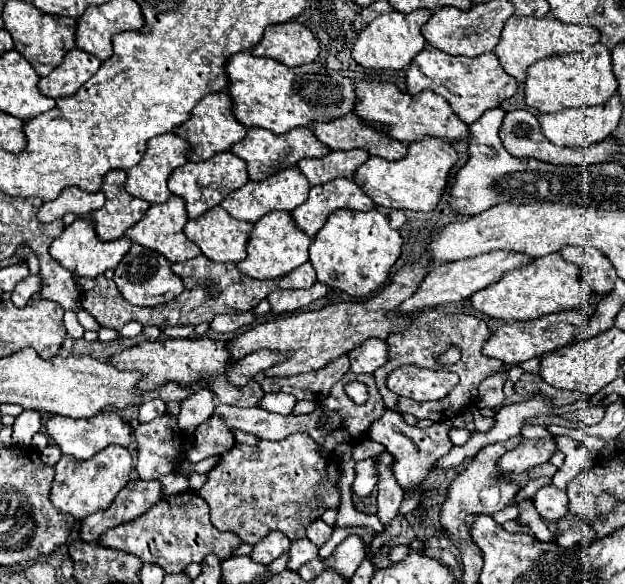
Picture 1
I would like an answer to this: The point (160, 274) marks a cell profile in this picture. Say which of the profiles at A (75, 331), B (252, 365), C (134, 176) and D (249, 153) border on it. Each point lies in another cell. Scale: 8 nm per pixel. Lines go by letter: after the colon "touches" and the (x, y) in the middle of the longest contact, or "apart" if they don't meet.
A: apart
B: apart
C: apart
D: apart

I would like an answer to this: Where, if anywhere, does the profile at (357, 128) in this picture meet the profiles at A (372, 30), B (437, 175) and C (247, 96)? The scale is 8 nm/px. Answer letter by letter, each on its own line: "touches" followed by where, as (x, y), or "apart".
A: apart
B: touches (390, 159)
C: touches (331, 120)

